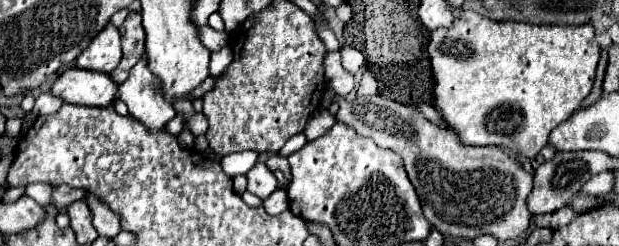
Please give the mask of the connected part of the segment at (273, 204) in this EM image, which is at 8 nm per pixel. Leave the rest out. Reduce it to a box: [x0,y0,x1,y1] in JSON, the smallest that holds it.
[263,189,289,215]

